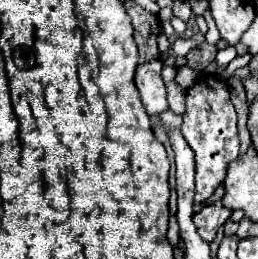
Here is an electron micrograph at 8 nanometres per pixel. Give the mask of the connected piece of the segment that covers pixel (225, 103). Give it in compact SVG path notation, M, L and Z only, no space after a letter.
M202 75L186 95L186 113L182 115L182 135L196 153L196 203L206 201L224 181L226 167L240 155L240 139L236 129L236 111L230 101L228 85L214 75Z

